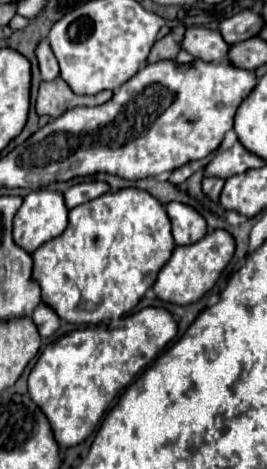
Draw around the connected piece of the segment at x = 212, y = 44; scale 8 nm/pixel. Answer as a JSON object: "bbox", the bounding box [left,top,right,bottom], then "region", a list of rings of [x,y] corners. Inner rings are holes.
{"bbox":[183,26,231,62],"region":[[[199,26],[199,28],[187,28],[183,38],[183,50],[187,50],[191,56],[199,60],[227,62],[231,44],[227,44],[217,30]]]}

